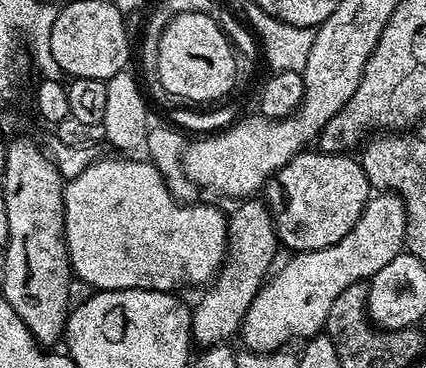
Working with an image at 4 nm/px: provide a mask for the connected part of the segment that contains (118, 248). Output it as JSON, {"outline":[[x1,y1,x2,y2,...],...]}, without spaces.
{"outline":[[99,157,80,177,69,180,62,193,70,269,77,282,87,283,94,291,144,289,171,293,177,292,177,287,209,284,226,257,227,216,205,201,175,201,164,176,145,158,118,158,122,159]]}

